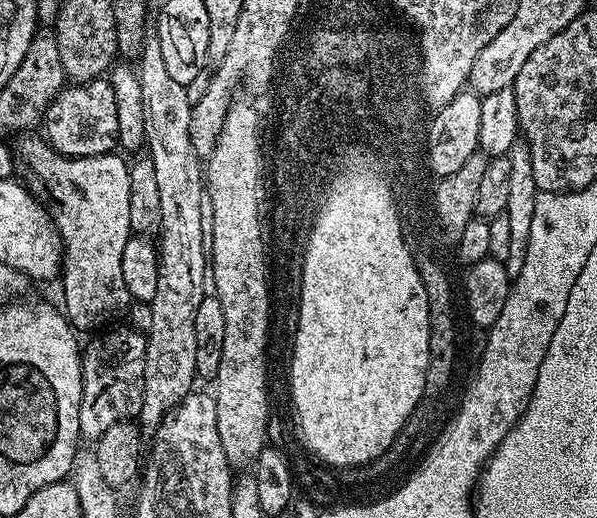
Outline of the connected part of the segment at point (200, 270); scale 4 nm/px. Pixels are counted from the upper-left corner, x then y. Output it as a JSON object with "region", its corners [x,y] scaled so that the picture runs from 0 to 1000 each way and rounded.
{"region":[[[246,66],[238,83],[238,98],[228,110],[228,129],[231,133],[231,149],[235,151],[235,166],[241,181],[241,251],[245,253],[243,284],[248,288],[248,297],[255,305],[255,320],[261,320],[261,351],[268,357],[268,458],[261,477],[265,481],[265,535],[261,537],[261,575],[251,579],[255,595],[255,629],[243,643],[245,653],[245,689],[241,691],[241,768],[238,770],[238,799],[235,805],[235,824],[240,836],[256,838],[265,832],[273,811],[290,795],[300,776],[305,774],[325,747],[325,734],[332,726],[328,714],[328,597],[335,591],[338,573],[345,569],[342,560],[343,537],[348,531],[348,479],[338,467],[340,446],[335,429],[335,382],[342,373],[342,324],[335,315],[333,303],[325,297],[325,284],[318,272],[318,212],[322,207],[322,185],[312,180],[313,164],[307,156],[288,151],[288,143],[281,143],[281,127],[275,127],[275,104],[268,97],[268,73],[261,66]]]}

